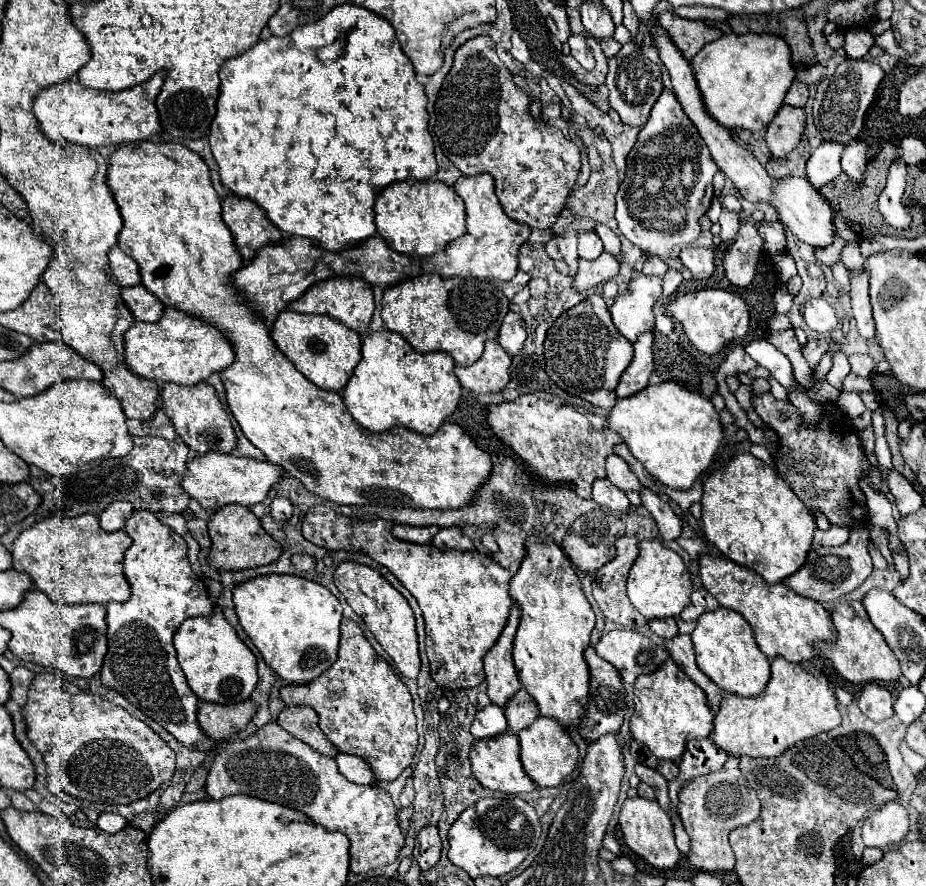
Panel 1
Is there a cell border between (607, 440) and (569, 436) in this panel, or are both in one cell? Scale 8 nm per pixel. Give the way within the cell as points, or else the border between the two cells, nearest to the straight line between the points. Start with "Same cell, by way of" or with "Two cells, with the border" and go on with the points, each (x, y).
Same cell, by way of (608, 443)

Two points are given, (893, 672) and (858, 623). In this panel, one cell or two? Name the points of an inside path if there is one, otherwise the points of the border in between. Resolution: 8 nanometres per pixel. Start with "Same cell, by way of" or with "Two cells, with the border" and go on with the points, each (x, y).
Same cell, by way of (870, 642)

